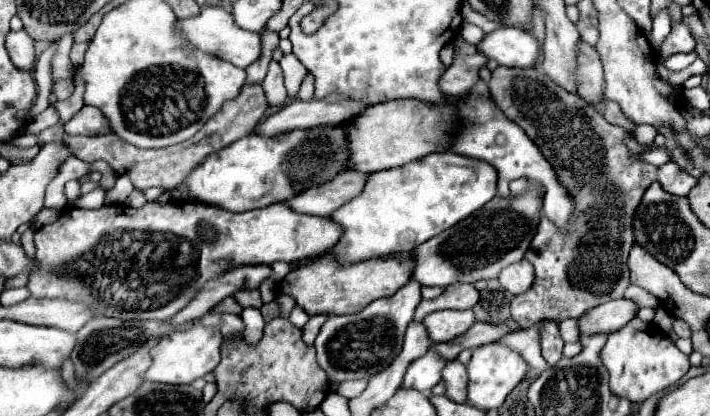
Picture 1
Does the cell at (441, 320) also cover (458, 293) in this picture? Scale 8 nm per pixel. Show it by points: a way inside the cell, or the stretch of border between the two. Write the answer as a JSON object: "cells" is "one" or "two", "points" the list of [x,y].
{"cells":"two","points":[[423,321],[428,315],[431,315],[436,311],[468,309],[473,310]]}

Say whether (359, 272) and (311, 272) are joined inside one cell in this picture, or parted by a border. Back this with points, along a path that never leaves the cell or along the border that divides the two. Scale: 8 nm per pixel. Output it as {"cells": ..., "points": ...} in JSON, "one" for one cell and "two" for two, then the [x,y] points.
{"cells":"one","points":[[343,278]]}

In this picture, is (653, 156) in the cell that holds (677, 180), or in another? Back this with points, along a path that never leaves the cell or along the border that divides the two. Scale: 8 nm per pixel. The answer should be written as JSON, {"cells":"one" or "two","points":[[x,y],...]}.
{"cells":"two","points":[[659,168],[672,160]]}

